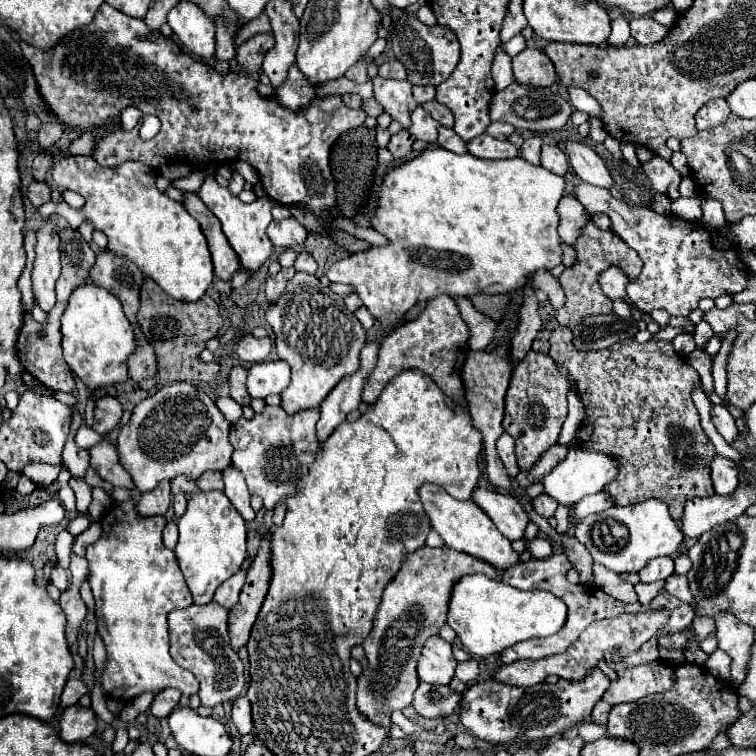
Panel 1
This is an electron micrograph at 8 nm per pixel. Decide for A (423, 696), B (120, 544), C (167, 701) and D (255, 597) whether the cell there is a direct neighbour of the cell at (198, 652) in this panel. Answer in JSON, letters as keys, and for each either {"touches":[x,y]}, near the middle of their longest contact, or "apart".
{"A":"apart","B":{"touches":[169,650]},"C":"apart","D":{"touches":[228,633]}}

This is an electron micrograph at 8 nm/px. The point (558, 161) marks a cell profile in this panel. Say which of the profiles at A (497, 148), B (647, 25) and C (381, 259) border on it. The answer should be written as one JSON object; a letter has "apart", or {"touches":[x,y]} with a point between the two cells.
{"A":"apart","B":"apart","C":{"touches":[551,171]}}

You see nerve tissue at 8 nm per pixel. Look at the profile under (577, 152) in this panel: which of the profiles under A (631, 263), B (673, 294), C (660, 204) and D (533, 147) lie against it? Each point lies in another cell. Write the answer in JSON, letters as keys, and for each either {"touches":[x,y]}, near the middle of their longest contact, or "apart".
{"A":"apart","B":{"touches":[595,185]},"C":"apart","D":"apart"}

